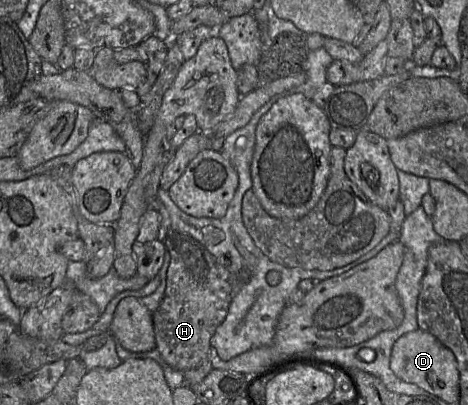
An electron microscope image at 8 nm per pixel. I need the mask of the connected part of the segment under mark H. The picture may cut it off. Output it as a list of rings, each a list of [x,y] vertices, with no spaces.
[[[171,227],[167,231],[164,243],[170,252],[171,260],[163,299],[153,313],[156,349],[170,367],[183,374],[185,384],[195,385],[213,370],[209,359],[211,337],[224,321],[232,299],[248,282],[251,274],[248,270],[231,270],[191,235]]]

